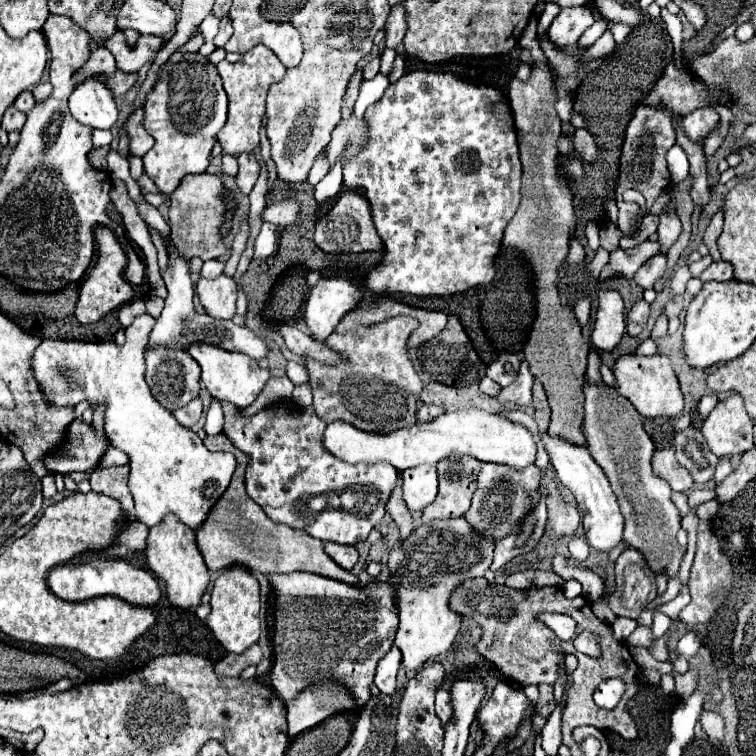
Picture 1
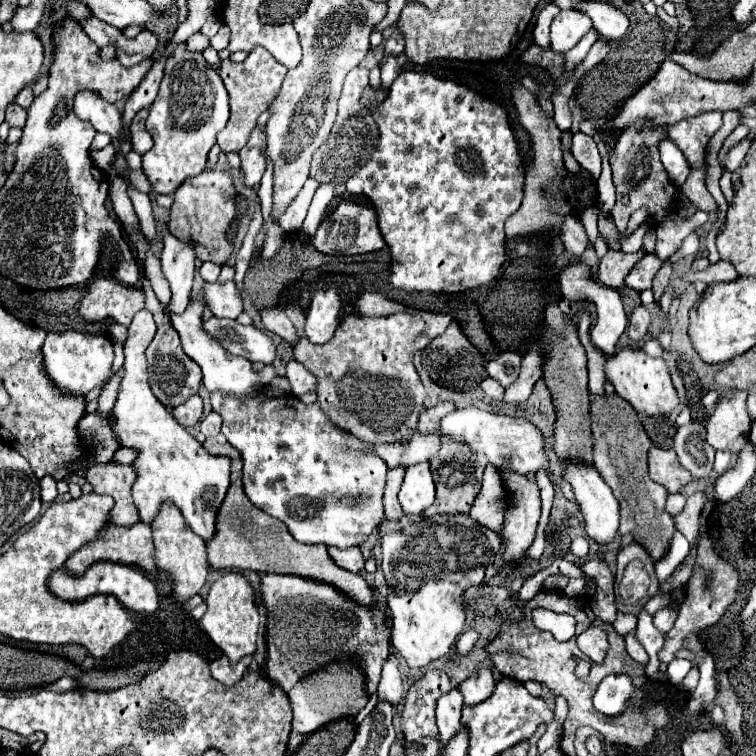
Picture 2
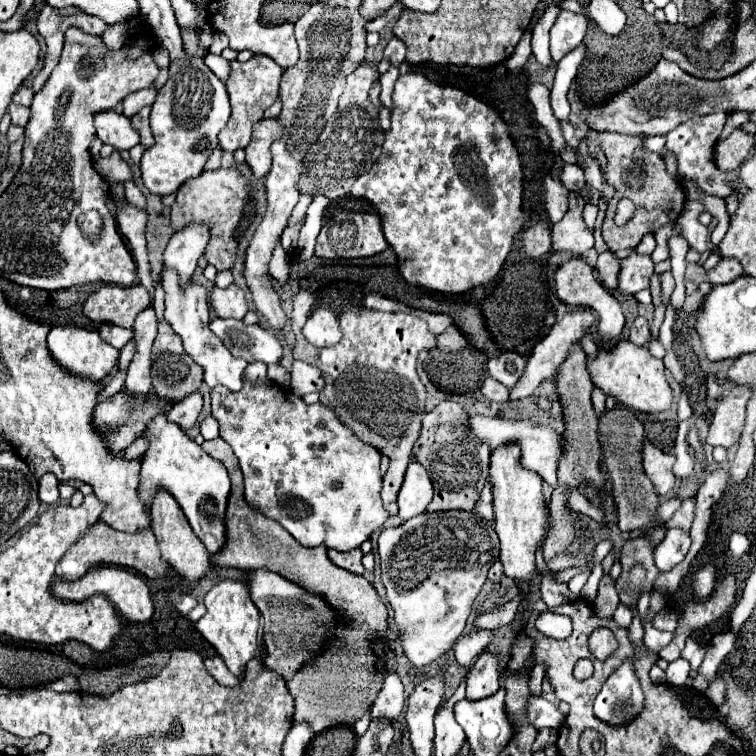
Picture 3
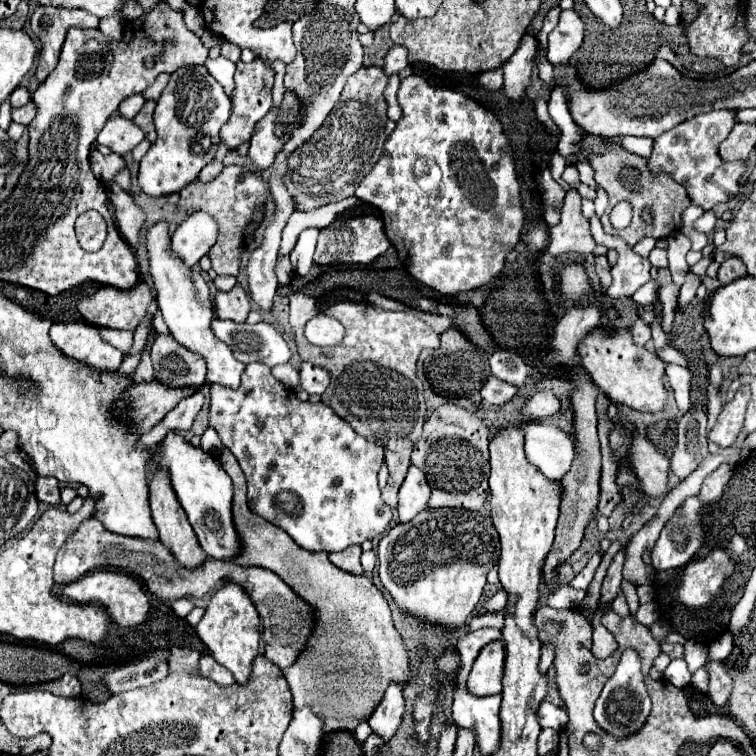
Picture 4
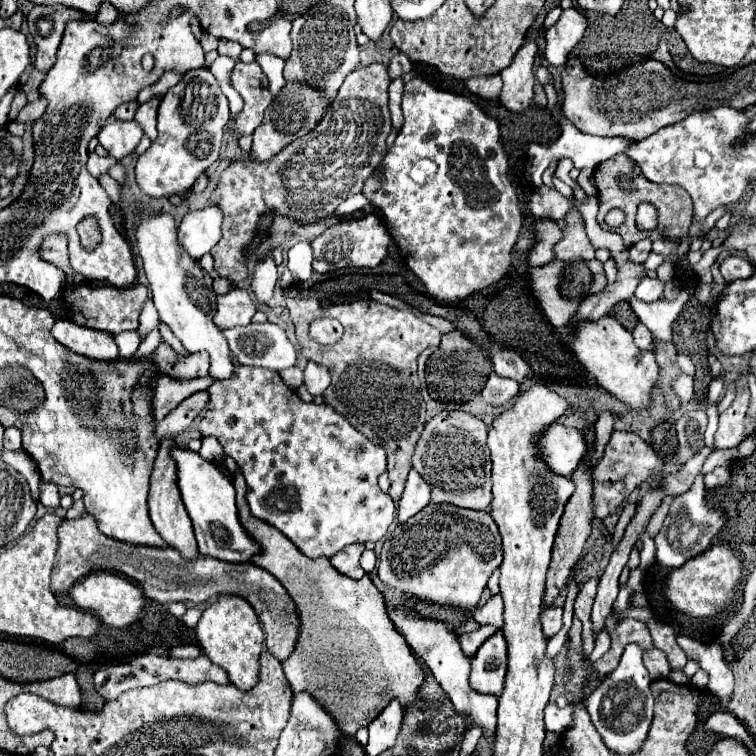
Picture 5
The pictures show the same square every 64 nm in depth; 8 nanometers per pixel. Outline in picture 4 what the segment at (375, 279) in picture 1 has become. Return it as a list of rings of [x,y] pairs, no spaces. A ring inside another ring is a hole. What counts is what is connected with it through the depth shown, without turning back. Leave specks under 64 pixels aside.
[[[408,76],[408,78],[402,80],[400,90],[398,90],[398,102],[400,102],[404,114],[398,120],[396,130],[392,132],[392,136],[386,140],[384,154],[380,156],[376,166],[370,170],[370,174],[356,188],[356,196],[360,200],[364,200],[364,202],[370,202],[372,206],[376,206],[382,212],[386,234],[388,234],[390,242],[396,246],[400,260],[404,262],[404,266],[408,268],[408,272],[416,280],[420,280],[428,288],[440,292],[442,296],[456,296],[460,292],[482,288],[494,276],[498,276],[502,272],[506,256],[518,244],[520,230],[524,226],[524,210],[522,210],[522,202],[520,202],[520,186],[518,186],[518,180],[516,180],[516,168],[514,168],[514,160],[512,160],[512,150],[510,150],[508,140],[506,140],[504,132],[502,132],[502,124],[496,120],[496,116],[492,112],[484,110],[472,98],[466,98],[464,94],[448,90],[448,88],[434,88],[422,76]],[[316,316],[306,324],[306,338],[320,347],[332,347],[338,345],[344,337],[344,328],[333,317]]]

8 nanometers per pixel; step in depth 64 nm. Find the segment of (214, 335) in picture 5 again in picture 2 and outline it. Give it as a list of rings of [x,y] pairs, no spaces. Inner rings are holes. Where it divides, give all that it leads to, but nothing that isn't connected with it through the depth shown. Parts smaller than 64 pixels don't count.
[[[190,296],[190,304],[182,314],[172,314],[172,326],[174,330],[180,334],[182,340],[182,348],[184,352],[202,368],[204,372],[204,386],[214,392],[214,390],[222,390],[222,392],[230,392],[230,394],[238,394],[238,396],[248,396],[248,392],[252,392],[252,388],[256,388],[258,384],[268,384],[272,378],[276,378],[276,370],[274,366],[266,366],[262,372],[252,372],[252,364],[248,360],[244,360],[242,356],[232,356],[228,350],[222,348],[222,344],[210,336],[208,332],[204,332],[202,324],[204,324],[204,302],[202,300],[194,300]]]

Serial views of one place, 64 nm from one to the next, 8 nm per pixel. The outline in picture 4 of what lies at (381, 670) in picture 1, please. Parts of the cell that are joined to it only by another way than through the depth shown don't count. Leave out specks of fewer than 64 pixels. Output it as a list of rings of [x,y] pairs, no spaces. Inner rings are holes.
[[[390,684],[390,688],[386,690],[384,700],[380,702],[380,706],[376,708],[376,712],[370,716],[368,724],[372,728],[372,732],[376,736],[380,736],[384,740],[384,744],[390,742],[390,738],[396,734],[396,730],[400,728],[402,722],[402,714],[404,714],[404,696],[402,696],[402,688],[396,684]]]

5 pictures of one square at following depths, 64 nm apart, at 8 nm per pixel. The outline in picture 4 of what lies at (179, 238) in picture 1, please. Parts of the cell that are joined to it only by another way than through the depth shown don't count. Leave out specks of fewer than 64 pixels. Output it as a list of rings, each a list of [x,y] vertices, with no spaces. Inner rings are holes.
[[[226,166],[212,182],[192,182],[180,192],[178,208],[184,210],[206,210],[218,220],[218,242],[210,248],[208,256],[212,260],[212,270],[216,274],[238,276],[240,272],[240,250],[244,242],[244,230],[252,222],[254,210],[266,204],[270,198],[270,184],[262,172],[250,172],[246,166]]]

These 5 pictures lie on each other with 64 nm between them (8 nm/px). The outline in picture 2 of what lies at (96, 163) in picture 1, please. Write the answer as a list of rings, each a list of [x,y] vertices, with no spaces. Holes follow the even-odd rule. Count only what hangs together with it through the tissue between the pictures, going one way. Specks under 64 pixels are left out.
[[[108,144],[106,148],[92,152],[92,160],[94,160],[94,164],[96,164],[100,170],[106,170],[108,164],[114,160],[114,154],[116,154],[114,144]]]

